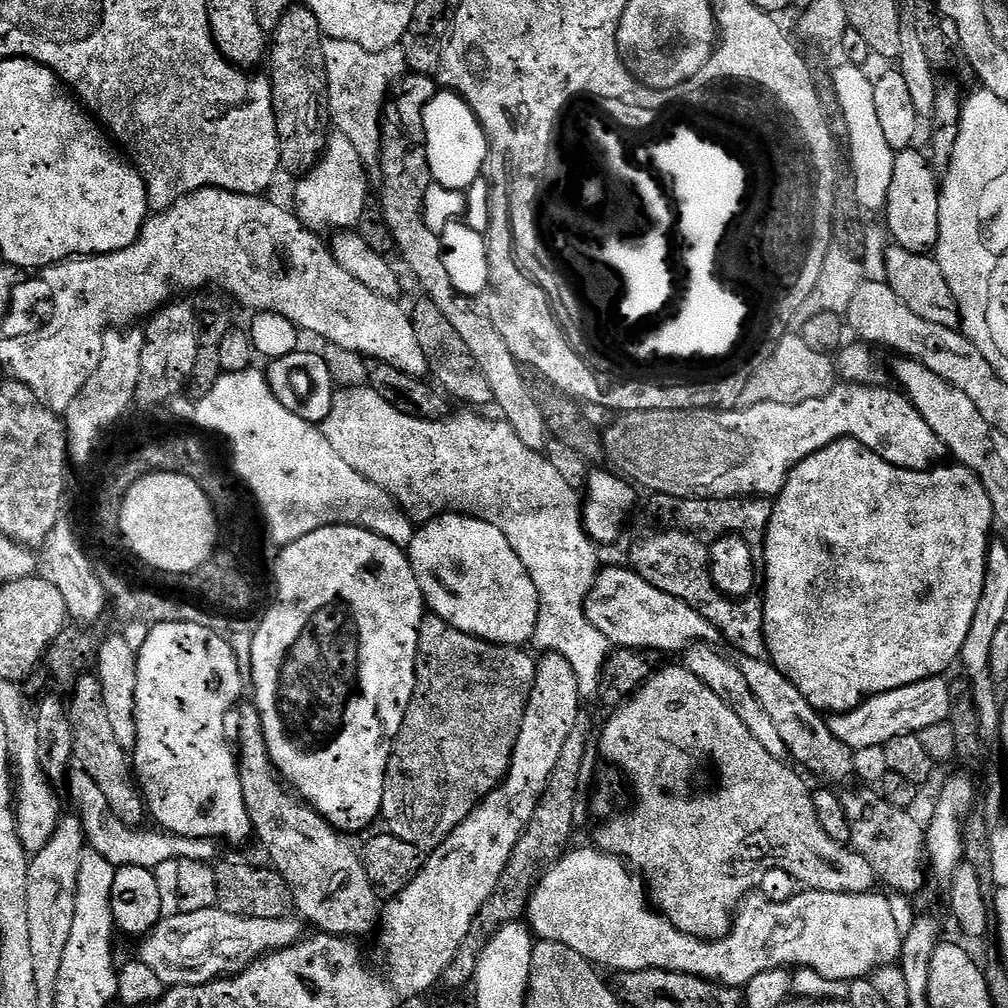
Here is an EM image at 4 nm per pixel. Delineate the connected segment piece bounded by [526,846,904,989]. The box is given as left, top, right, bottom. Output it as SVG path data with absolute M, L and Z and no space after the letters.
M596 846L575 848L565 852L537 882L528 903L526 924L533 937L562 942L562 946L578 950L582 958L601 969L613 968L616 974L638 970L681 972L711 980L714 984L724 984L728 988L743 989L758 974L766 974L776 968L813 968L822 974L822 978L851 982L871 977L879 968L899 961L904 945L902 928L900 932L891 902L879 896L879 891L850 894L800 890L797 896L781 904L771 904L766 897L752 894L735 913L727 936L721 940L699 940L682 934L682 930L675 928L655 907L650 906L650 892L645 881L620 857L610 856Z

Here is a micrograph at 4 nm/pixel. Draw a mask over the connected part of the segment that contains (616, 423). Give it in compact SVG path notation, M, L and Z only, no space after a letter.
M847 382L837 383L836 388L830 390L830 394L826 394L826 398L818 398L817 400L802 402L794 406L786 406L778 402L762 402L758 406L750 406L749 408L737 407L735 410L695 408L695 410L642 410L641 412L626 412L617 415L613 419L612 425L609 428L603 429L602 432L604 456L607 459L612 459L617 464L615 467L633 485L639 486L641 489L643 489L642 487L649 488L649 493L652 494L677 496L678 498L686 498L687 500L706 500L709 498L775 498L780 495L786 478L794 470L794 466L801 464L810 454L814 454L818 450L830 446L835 440L847 440L849 438L858 441L863 448L868 448L874 454L878 454L886 462L890 462L894 466L905 468L911 472L927 472L928 469L937 467L945 459L943 456L946 456L946 449L942 438L938 438L938 434L934 434L934 430L930 430L929 424L926 423L926 418L922 418L922 414L918 414L918 410L908 401L908 397L903 392L892 386L869 386Z

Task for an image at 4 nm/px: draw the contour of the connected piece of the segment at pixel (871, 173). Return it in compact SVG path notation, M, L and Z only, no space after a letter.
M844 62L841 63L841 65L840 69L837 67L835 71L833 71L832 77L834 78L834 90L838 90L838 102L842 102L842 114L846 114L846 126L850 126L850 146L852 147L852 155L850 157L850 165L852 164L852 169L850 169L850 175L852 180L856 183L856 203L860 205L865 213L879 213L884 205L888 203L888 191L890 190L890 182L892 181L892 158L894 153L890 146L886 146L886 137L882 135L882 125L878 123L878 113L874 107L873 77L871 75L868 77L867 74L863 72L863 67L861 67L860 64L849 64Z

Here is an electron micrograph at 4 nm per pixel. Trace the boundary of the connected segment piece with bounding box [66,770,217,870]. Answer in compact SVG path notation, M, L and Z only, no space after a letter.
M82 770L73 771L67 777L67 788L69 794L72 795L73 802L76 803L74 812L79 816L84 827L87 847L98 850L98 854L102 854L102 858L106 858L111 864L121 868L138 866L155 870L158 866L162 866L162 862L171 860L192 859L212 862L217 859L217 857L215 858L217 845L211 840L173 836L172 833L163 830L144 832L145 830L126 826L116 817L114 810L110 810L110 806L106 806L106 797L102 795L102 790L98 790L98 782L94 782L94 778L90 778L90 774L86 774Z

